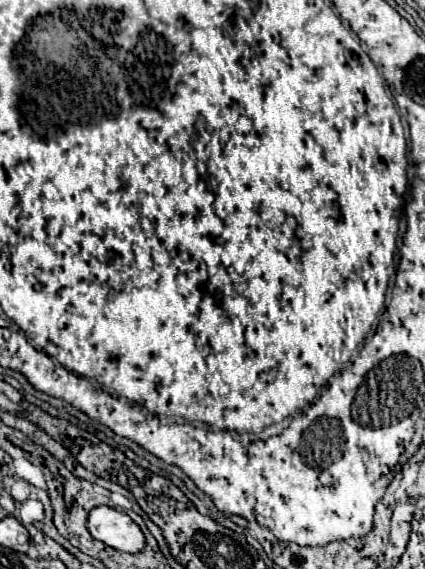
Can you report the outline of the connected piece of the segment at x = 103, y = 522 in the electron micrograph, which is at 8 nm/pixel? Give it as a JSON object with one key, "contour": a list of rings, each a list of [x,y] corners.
{"contour":[[[108,505],[88,511],[88,531],[94,539],[124,553],[138,553],[146,545],[140,527],[124,511]]]}

